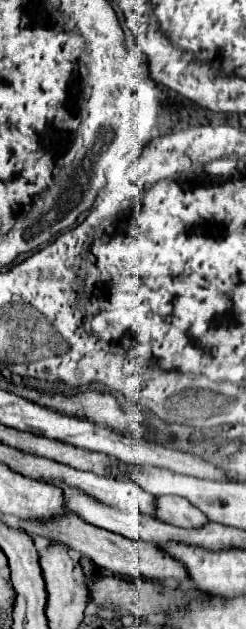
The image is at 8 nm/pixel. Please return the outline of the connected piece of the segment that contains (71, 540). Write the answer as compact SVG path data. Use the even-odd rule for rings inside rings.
M69 514L69 516L63 516L63 518L57 518L57 520L49 520L49 522L21 522L21 528L25 528L27 532L31 534L37 534L37 536L43 536L51 542L59 542L59 544L65 544L77 552L81 552L83 556L87 556L89 560L93 560L99 568L105 568L117 576L131 576L131 578L149 578L149 580L159 580L159 582L167 582L167 580L175 580L175 582L185 582L187 580L187 572L185 568L161 554L153 544L149 542L143 542L143 540L129 540L121 534L115 534L115 532L109 532L109 530L101 530L101 528L95 528L91 524L87 524L85 520L81 520L79 516L75 514Z

